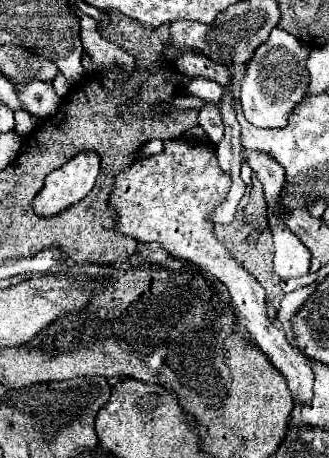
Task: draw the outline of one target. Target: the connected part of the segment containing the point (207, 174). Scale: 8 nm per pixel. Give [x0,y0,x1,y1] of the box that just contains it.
[111,140,313,406]

